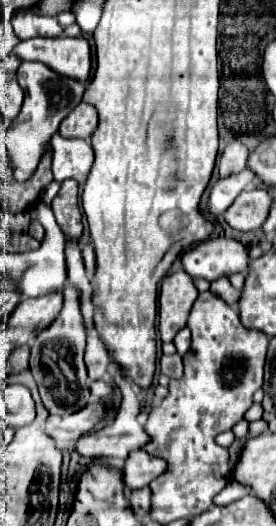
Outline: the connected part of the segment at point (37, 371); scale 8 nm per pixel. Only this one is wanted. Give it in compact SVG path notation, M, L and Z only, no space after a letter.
M73 287L65 289L65 303L59 313L59 317L41 331L33 345L31 345L31 373L37 381L41 399L45 409L51 415L67 415L73 411L79 411L89 403L89 377L83 363L83 347L85 347L85 327L81 317L81 305L79 305L79 293Z

